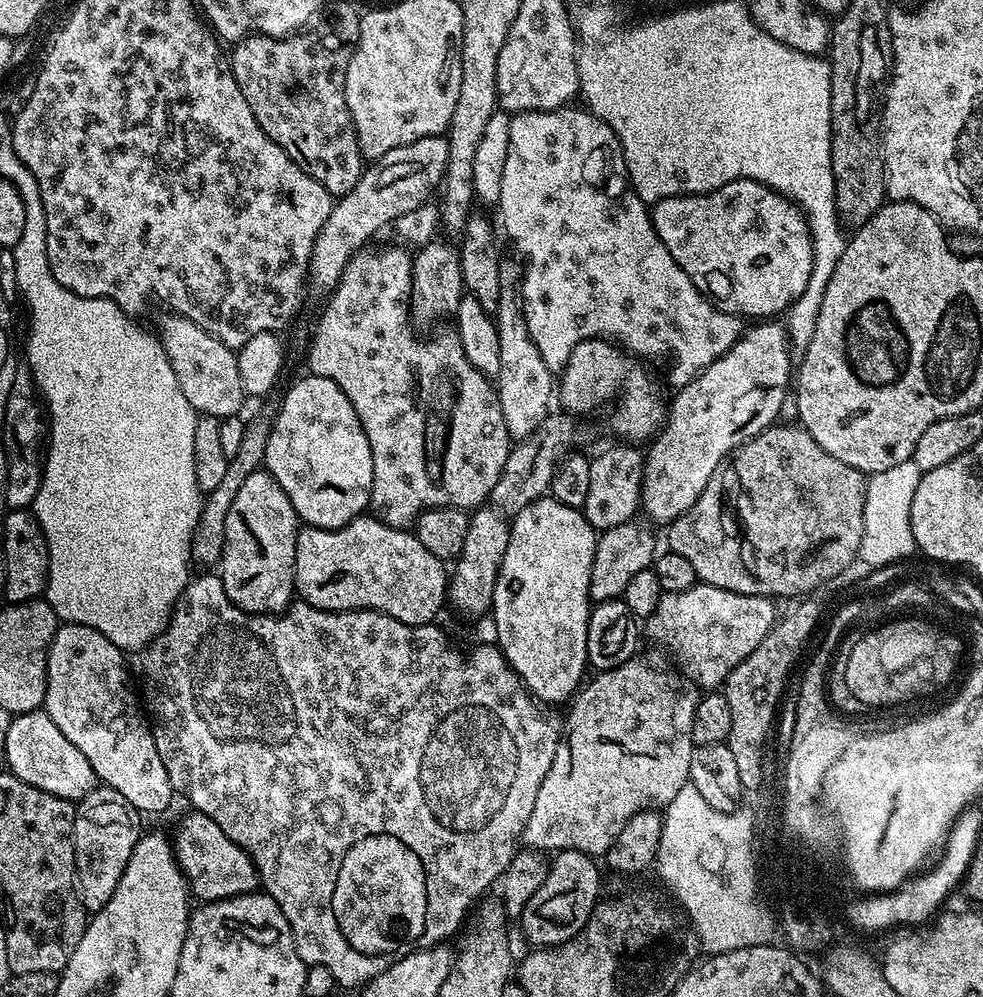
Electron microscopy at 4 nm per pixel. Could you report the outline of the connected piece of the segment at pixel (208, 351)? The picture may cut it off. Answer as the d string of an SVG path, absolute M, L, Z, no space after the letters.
M164 315L168 316L160 320L158 339L174 366L174 374L178 378L178 386L182 386L182 394L186 394L186 402L190 402L198 414L217 418L237 415L246 401L237 353L184 316Z

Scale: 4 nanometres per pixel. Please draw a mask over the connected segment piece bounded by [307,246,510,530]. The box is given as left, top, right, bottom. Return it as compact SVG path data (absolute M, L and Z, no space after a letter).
M380 248L377 252L359 250L350 258L342 278L336 289L327 297L324 309L320 312L320 321L312 332L312 345L308 348L307 371L313 376L330 378L350 398L350 406L358 414L358 422L362 422L362 430L366 430L366 438L370 442L370 454L374 458L374 482L370 497L370 512L377 520L383 520L391 528L411 529L425 508L462 508L475 510L491 497L494 482L498 482L498 474L502 474L502 466L506 466L506 458L510 441L506 422L502 418L502 406L496 397L493 381L483 376L474 366L470 366L470 358L466 358L466 350L462 350L462 342L455 331L440 332L433 340L416 340L417 333L410 319L410 297L412 295L412 256L409 249Z

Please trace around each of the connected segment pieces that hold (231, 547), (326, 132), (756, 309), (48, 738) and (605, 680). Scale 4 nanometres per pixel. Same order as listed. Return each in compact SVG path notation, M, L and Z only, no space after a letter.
M268 471L250 474L250 478L242 482L226 514L224 549L218 565L218 575L230 602L238 605L243 612L254 612L257 616L274 616L288 611L296 592L296 543L301 527L302 521L296 515L286 490L278 486Z
M344 4L336 12L336 36L324 36L321 40L311 40L308 34L296 34L291 38L273 38L253 34L245 36L230 52L230 67L246 98L258 126L270 137L287 156L310 178L317 180L334 198L344 196L358 182L364 173L366 161L360 153L356 127L350 110L346 106L346 70L352 51L360 37L361 13L352 4Z
M735 180L718 190L704 192L700 196L668 196L665 200L660 200L657 204L651 205L650 211L654 230L658 234L658 238L662 238L662 246L666 246L666 250L670 250L670 258L674 258L674 262L678 262L678 266L682 266L682 270L686 270L690 282L694 282L694 286L698 286L702 295L714 307L726 314L734 314L741 318L749 318L748 316L756 316L752 318L779 317L776 315L779 312L780 315L787 313L788 309L792 307L792 303L802 294L802 290L806 290L806 282L810 282L812 236L808 232L808 221L805 220L803 212L799 211L795 203L789 200L787 196L775 192L773 188L768 188L765 184L759 184L756 180Z
M43 710L21 712L11 717L3 763L7 771L22 778L22 782L30 782L30 786L38 786L38 790L46 790L46 794L54 794L63 800L78 802L98 787L94 766L86 762L86 754L54 726Z
M633 658L617 668L596 672L593 680L589 679L577 691L570 704L572 709L562 720L558 754L554 754L554 762L550 762L550 770L542 778L538 798L534 798L534 810L526 818L522 837L525 849L545 854L578 850L593 858L603 857L634 813L649 806L667 806L674 794L688 783L694 747L692 723L701 693L687 676L676 674L672 680L666 669L655 668L640 659Z

